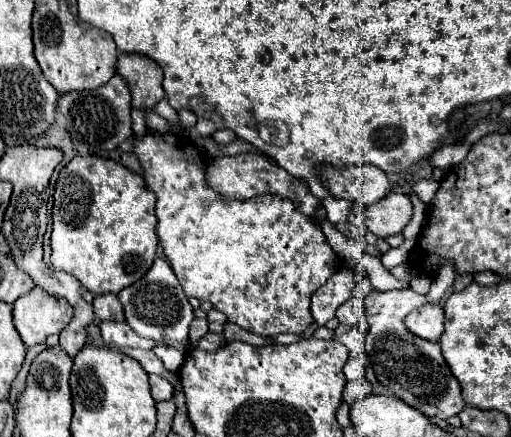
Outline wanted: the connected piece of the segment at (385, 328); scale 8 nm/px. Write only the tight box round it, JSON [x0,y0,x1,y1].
[366,263,464,419]

